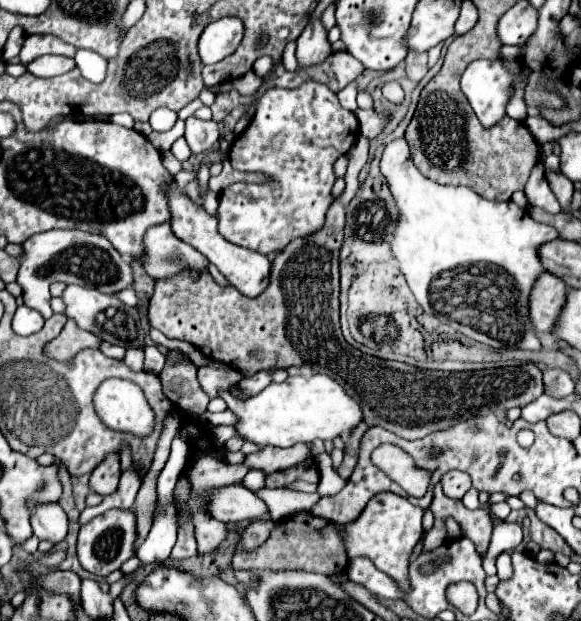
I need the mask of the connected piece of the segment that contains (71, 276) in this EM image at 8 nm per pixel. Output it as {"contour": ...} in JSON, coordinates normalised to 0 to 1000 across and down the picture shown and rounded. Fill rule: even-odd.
{"contour":[[[83,370],[52,380],[38,393],[34,432],[28,454],[38,461],[38,480],[48,496],[65,499],[76,512],[90,509],[86,496],[86,457],[134,457],[145,464],[165,464],[179,473],[196,473],[227,457],[227,428],[213,419],[176,377],[134,374],[134,370]]]}

